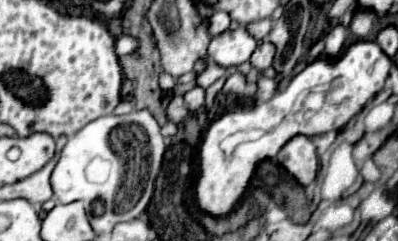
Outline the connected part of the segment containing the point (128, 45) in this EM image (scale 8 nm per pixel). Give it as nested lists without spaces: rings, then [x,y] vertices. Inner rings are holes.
[[[120,36],[116,40],[116,54],[118,56],[128,56],[138,50],[138,42],[132,36]]]

